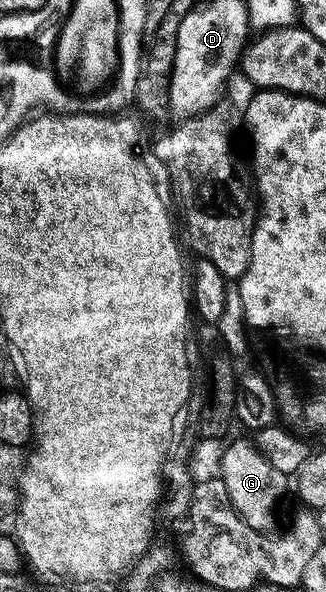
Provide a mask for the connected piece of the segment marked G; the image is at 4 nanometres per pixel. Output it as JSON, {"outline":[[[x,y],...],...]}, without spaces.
{"outline":[[[249,439],[235,440],[226,445],[224,457],[221,458],[221,479],[237,515],[254,528],[270,529],[275,511],[279,508],[279,499],[286,494],[287,488],[289,492],[289,476],[271,466],[267,456]]]}

